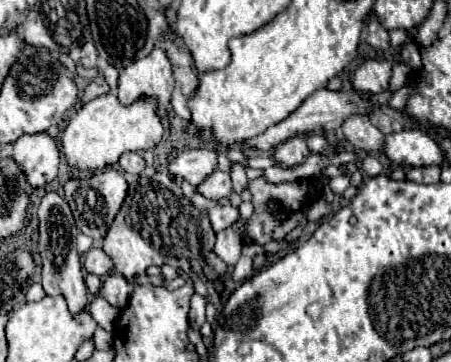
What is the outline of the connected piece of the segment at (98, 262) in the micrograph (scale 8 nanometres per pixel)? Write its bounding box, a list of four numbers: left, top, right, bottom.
[85,247,113,277]

